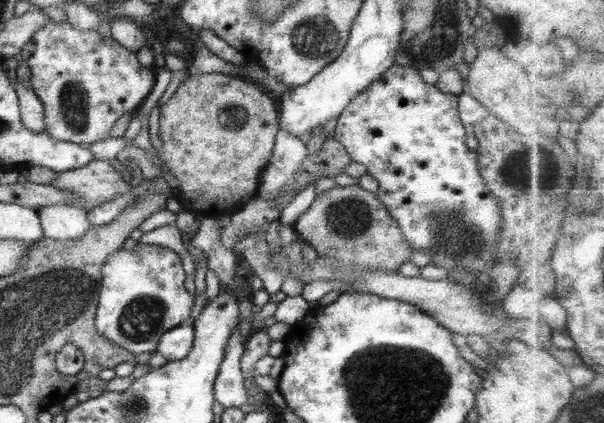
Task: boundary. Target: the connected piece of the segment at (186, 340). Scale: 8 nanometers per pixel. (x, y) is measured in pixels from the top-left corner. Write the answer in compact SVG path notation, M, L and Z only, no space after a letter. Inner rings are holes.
M185 323L163 333L159 338L156 351L168 361L177 361L187 357L193 345L194 327Z

